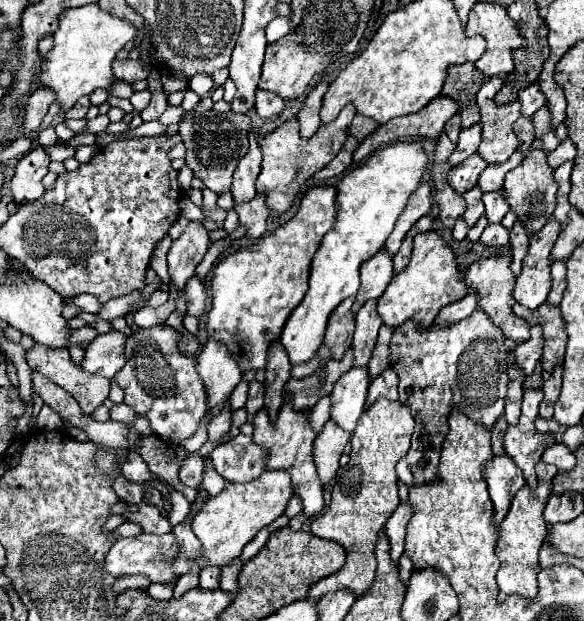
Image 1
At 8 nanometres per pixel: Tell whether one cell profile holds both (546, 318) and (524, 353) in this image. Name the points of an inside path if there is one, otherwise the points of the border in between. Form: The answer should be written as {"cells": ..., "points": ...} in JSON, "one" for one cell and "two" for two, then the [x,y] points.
{"cells":"two","points":[[530,325],[539,325],[542,328],[544,346],[542,349],[542,356],[540,359],[539,366]]}

